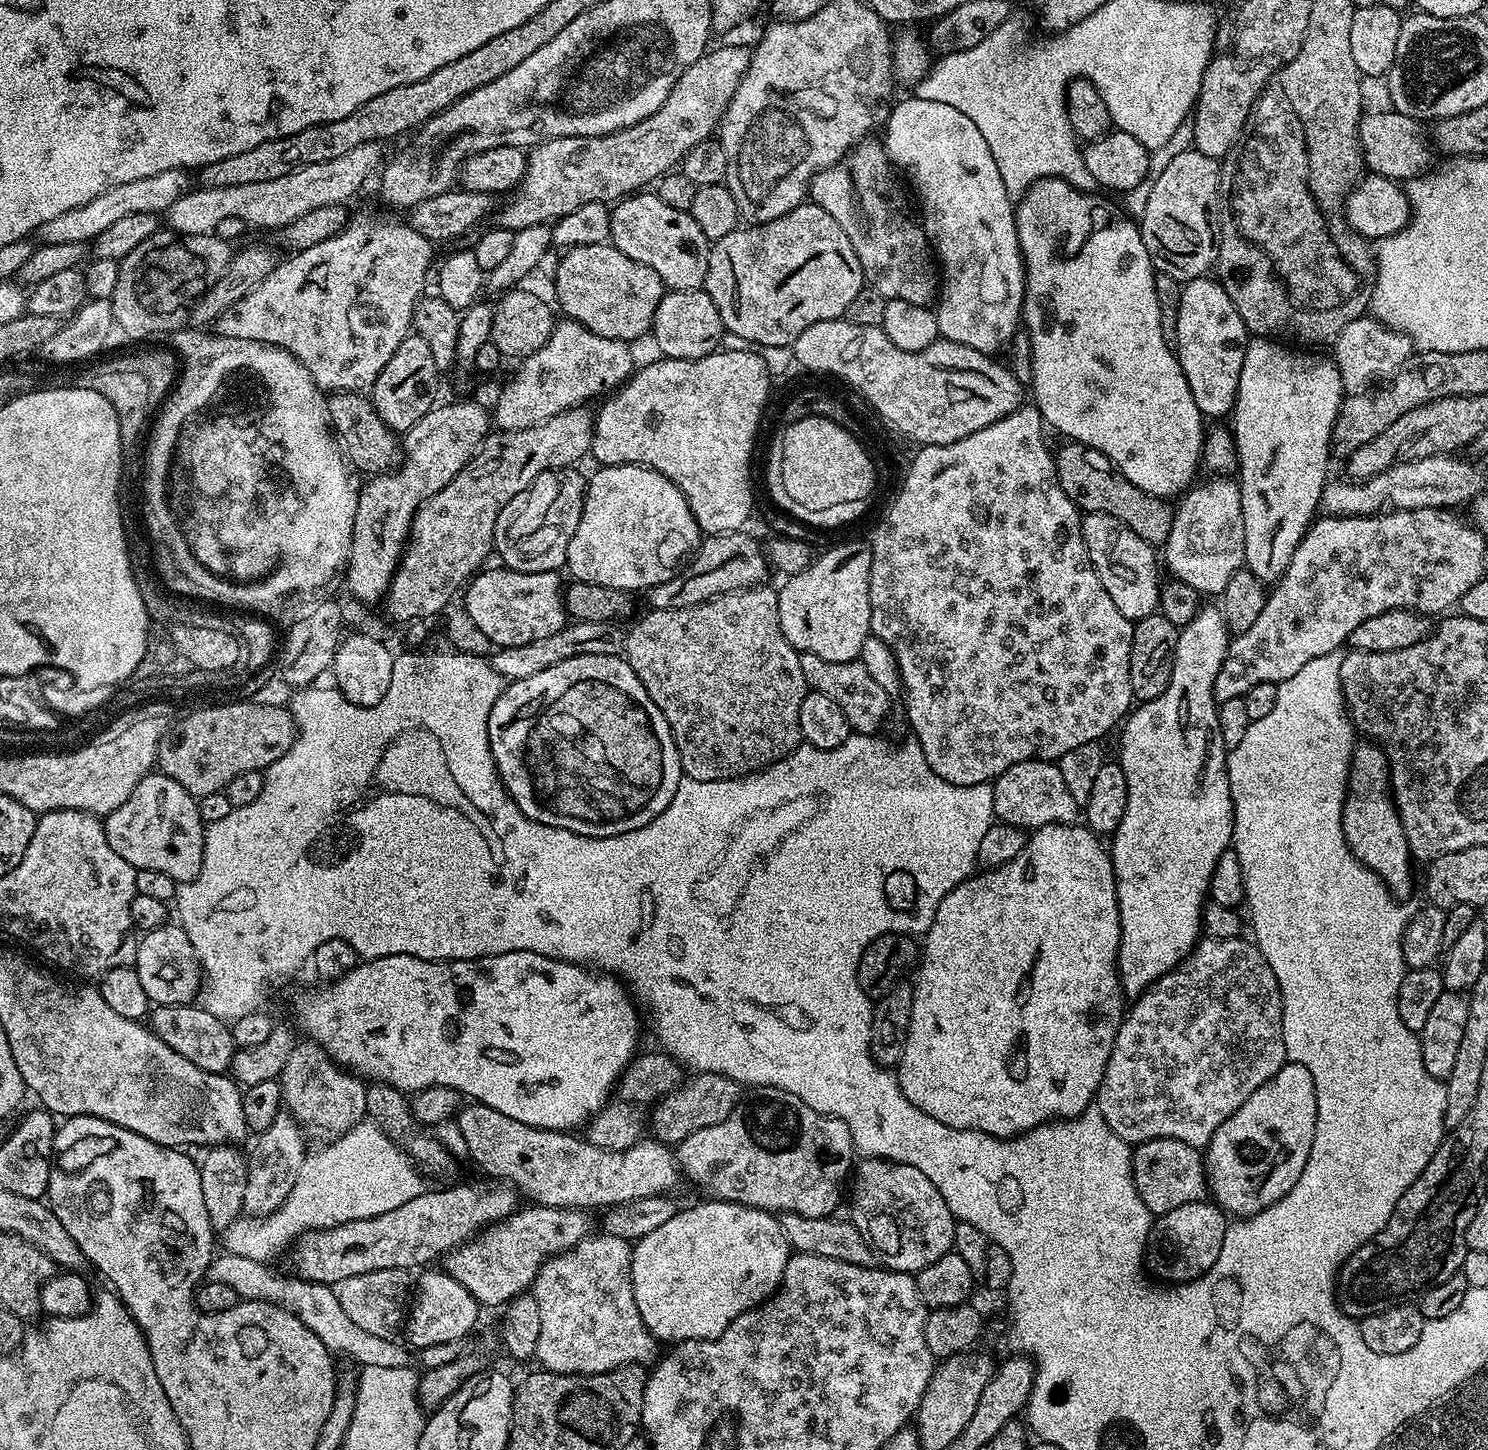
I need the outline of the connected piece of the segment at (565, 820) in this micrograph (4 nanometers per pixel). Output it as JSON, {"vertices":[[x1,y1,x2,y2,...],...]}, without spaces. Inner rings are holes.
{"vertices":[[586,654,582,657,568,658,566,661,550,666,549,669,539,671,533,677,511,681,501,691,498,702,494,702,494,710,490,710,488,748,492,752,500,781,504,783,504,789,526,818,530,818,534,822,542,822,546,826,570,830,579,836,606,838,614,834,626,834,626,830,638,830,642,826,646,826,646,822,658,818,662,814,662,810,666,810,670,806,670,802,676,798,676,791,682,782,680,759,678,750,674,746,670,726,666,722,666,718,662,718,662,710,658,710,658,706,654,706,650,694,646,694,646,686,642,686,638,674,634,674,634,670,627,660,620,656,600,657,598,654]]}

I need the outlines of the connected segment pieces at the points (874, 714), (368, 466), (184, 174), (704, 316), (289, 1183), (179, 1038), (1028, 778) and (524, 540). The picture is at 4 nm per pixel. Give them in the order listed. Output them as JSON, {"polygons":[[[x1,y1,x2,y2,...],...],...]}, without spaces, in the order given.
{"polygons":[[[809,652,800,653,802,662,802,678,806,678,809,689,813,692,821,692,834,702,838,702,838,707,842,709,842,714,846,714,846,722,853,730,853,733,862,736,876,736,879,728,883,726,884,719,888,716,888,704,890,698,874,678,870,678,866,666,859,660,850,662,826,662,826,658,818,658,818,654]],[[334,392,327,397,328,422,342,445,347,463,357,473,383,474,393,471,402,460,402,444,397,433,378,418,371,399,359,392]],[[183,168,162,170,162,174,154,174,150,178,137,178,134,182,122,182,122,186,110,186,98,198,90,198,82,206,74,206,74,210,66,210,66,214,58,214,58,218,50,218,41,226,38,233,39,239,45,244,54,243,82,243,87,245,96,239,102,230,106,230,113,222,126,218,130,214,164,214,167,213,178,198,189,191,189,173]],[[703,288,694,290,665,291,654,314,651,339,656,339,656,348,661,357,670,360,697,360,709,356,720,348,720,335,724,323,714,306,714,298]],[[281,1110,278,1118,270,1122,265,1132,255,1137,256,1145,252,1153,248,1152,246,1159,248,1165,248,1177,246,1178,245,1196,243,1207,253,1216,268,1216,276,1212,286,1202,286,1198,292,1195,294,1182,302,1170,302,1162,306,1155,306,1137,300,1131,295,1118]],[[161,1004,153,1007,150,1012,150,1027,153,1034,162,1038,174,1054,182,1054,182,1058,194,1062,207,1072,227,1073,232,1067,232,1055,237,1052,236,1043,232,1040,231,1027,219,1020,205,1008,191,1004]],[[1023,760,1010,766,991,781,994,817,999,823,1013,824,1021,830,1035,830,1047,824,1075,824,1078,805,1062,778,1059,763,1051,760]],[[551,468,538,474,528,490,519,492,498,514,492,538,495,555,500,555,499,563,503,567,516,572,559,573,567,565,570,538,578,530,588,489,585,473,576,471,580,470]]]}

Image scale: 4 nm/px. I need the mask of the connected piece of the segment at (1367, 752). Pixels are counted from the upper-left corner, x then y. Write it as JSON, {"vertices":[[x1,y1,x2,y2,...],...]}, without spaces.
{"vertices":[[1360,742,1352,750,1352,766,1348,769,1348,795,1344,798,1342,830,1352,857,1362,862,1397,898,1412,888,1414,857,1408,849,1400,816,1390,795,1390,773,1384,751,1372,742]]}

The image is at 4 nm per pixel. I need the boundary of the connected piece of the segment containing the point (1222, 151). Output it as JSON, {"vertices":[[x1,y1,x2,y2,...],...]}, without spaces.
{"vertices":[[1235,54,1213,55,1202,74,1202,86,1198,90,1196,106,1190,117,1195,151,1220,160,1236,145,1260,91,1268,83,1268,66,1264,62,1249,62]]}

